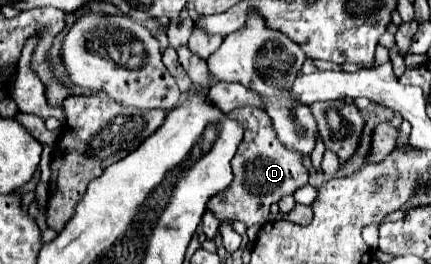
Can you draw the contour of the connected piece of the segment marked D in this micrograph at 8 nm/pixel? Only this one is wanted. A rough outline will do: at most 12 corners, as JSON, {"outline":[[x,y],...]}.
{"outline":[[265,110],[243,126],[233,184],[209,200],[219,220],[265,224],[271,204],[305,186],[301,152],[285,148]]}

